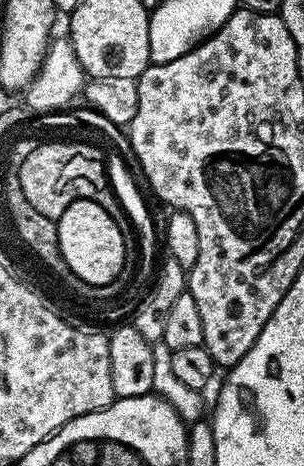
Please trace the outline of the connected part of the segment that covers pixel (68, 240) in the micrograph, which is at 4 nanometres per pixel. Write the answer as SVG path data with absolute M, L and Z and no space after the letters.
M75 200L66 206L66 210L56 221L58 246L66 266L82 282L91 286L101 286L114 282L116 275L123 268L125 229L114 222L114 218L98 202Z

